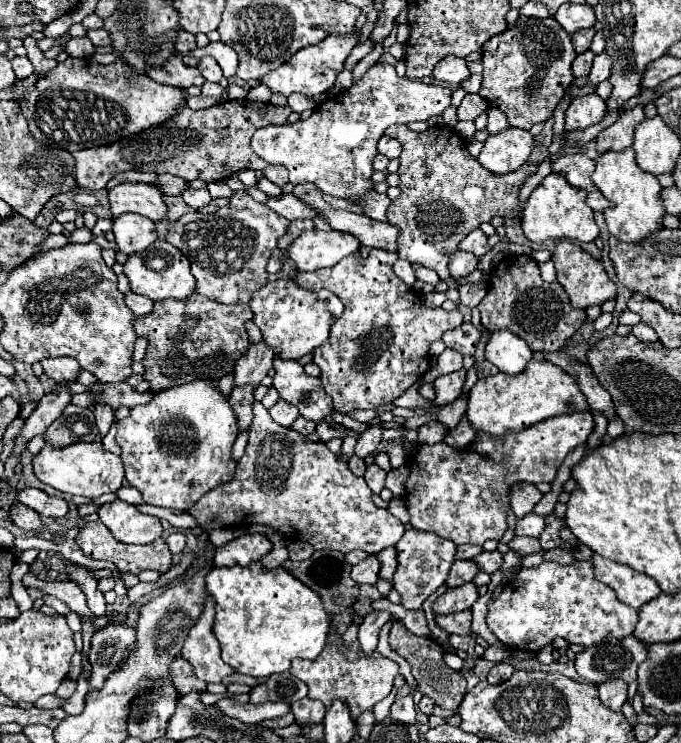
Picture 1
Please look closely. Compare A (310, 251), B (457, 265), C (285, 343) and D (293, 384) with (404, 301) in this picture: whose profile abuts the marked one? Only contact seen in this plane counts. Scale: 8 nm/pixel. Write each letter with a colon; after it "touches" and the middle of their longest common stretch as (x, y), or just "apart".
A: touches (328, 266)
B: apart
C: touches (335, 296)
D: touches (326, 392)

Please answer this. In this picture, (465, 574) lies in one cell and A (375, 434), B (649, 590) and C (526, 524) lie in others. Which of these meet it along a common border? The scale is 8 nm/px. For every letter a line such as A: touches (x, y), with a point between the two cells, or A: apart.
A: apart
B: apart
C: apart

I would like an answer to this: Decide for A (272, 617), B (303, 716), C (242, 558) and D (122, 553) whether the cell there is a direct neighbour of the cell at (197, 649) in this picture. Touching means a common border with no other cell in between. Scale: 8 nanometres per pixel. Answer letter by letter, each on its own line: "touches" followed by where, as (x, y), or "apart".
A: touches (217, 637)
B: apart
C: apart
D: apart

